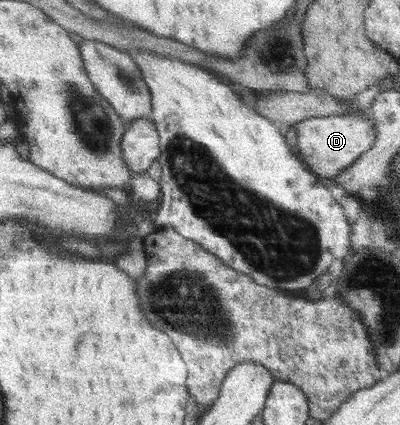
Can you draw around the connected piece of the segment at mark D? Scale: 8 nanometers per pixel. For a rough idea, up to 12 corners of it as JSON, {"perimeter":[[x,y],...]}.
{"perimeter":[[363,115],[307,118],[295,125],[314,174],[335,178],[377,141]]}

